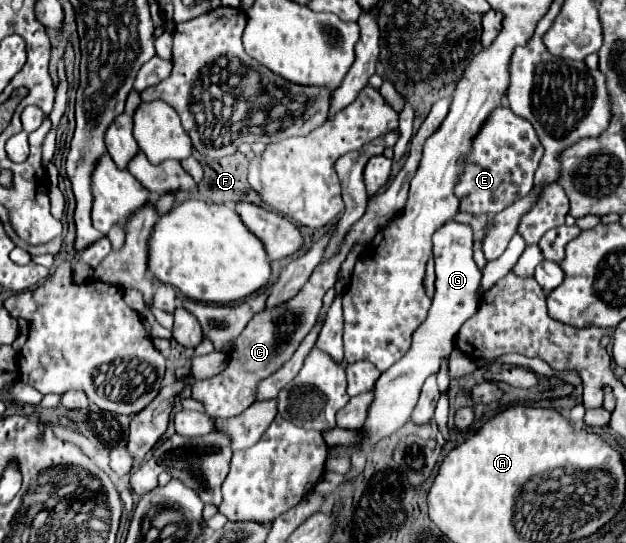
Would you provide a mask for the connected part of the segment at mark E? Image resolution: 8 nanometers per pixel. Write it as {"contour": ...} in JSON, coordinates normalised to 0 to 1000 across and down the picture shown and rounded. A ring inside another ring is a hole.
{"contour":[[[792,197],[792,204],[780,212],[773,234],[760,245],[754,278],[738,300],[735,333],[725,344],[725,359],[735,366],[735,389],[786,400],[824,366],[843,359],[853,341],[853,315],[863,289],[866,267],[853,234],[840,219],[821,212],[815,197]]]}

